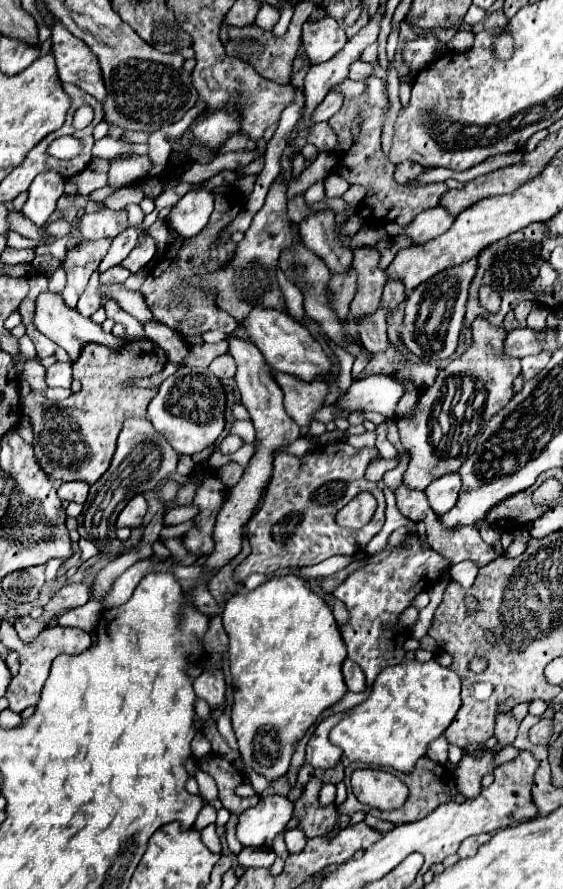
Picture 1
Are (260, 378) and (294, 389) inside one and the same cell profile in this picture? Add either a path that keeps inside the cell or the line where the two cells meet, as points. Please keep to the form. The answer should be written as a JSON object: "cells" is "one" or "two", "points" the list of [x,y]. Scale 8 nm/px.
{"cells":"two","points":[[271,369],[272,378],[274,378],[276,384],[280,386],[284,393],[284,408],[290,415],[290,418],[293,418],[294,422],[300,427]]}

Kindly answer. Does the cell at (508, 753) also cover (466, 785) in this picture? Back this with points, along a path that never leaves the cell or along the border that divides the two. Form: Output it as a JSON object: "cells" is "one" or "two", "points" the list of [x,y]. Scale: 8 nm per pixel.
{"cells":"two","points":[[495,753],[495,760],[493,761],[493,767],[495,769]]}

